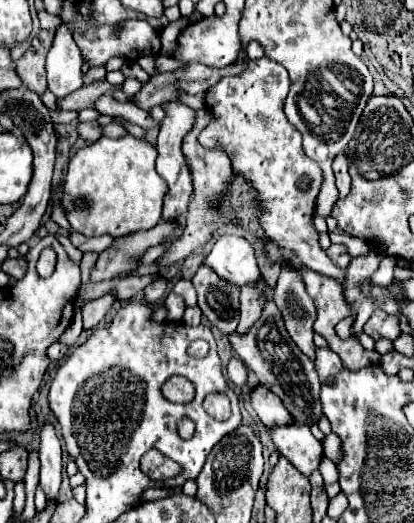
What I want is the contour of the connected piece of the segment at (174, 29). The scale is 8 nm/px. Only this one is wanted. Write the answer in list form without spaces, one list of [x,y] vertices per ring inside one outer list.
[[[182,18],[182,20],[178,20],[178,22],[170,22],[170,24],[162,30],[162,34],[160,34],[162,50],[160,50],[160,54],[172,56],[172,52],[174,52],[174,48],[176,48],[176,42],[178,42],[178,34],[186,28],[186,24],[188,24],[188,20]]]

